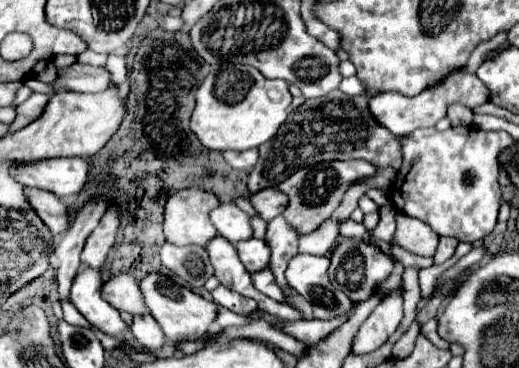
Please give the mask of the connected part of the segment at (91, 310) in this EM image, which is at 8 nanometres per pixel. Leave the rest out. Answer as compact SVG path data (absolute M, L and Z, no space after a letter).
M83 266L71 286L71 302L73 306L87 318L87 322L109 336L121 336L127 328L119 310L115 310L109 302L101 298L103 278L101 268Z

